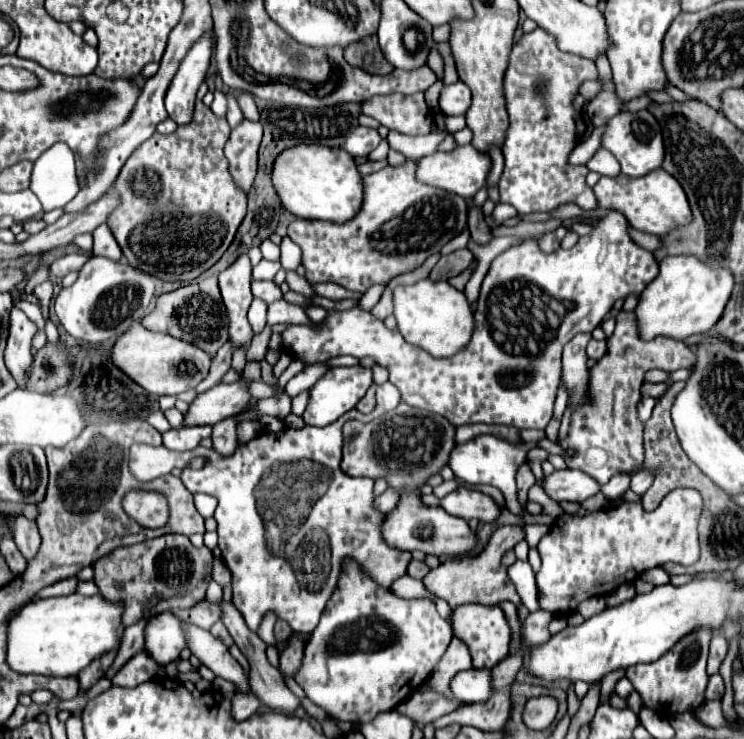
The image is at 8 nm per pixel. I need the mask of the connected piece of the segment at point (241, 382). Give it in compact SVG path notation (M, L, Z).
M239 378L233 384L217 384L211 390L199 394L185 416L185 426L195 424L217 424L225 418L241 414L251 404L249 392L251 380Z

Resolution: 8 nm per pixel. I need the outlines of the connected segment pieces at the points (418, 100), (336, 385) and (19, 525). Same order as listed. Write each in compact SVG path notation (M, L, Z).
M423 94L377 96L363 102L361 112L365 116L375 118L379 124L387 126L389 130L397 130L409 136L429 134L433 124L433 118L423 100Z
M365 366L331 368L331 370L327 370L319 378L319 382L315 382L309 388L309 404L307 404L307 410L303 414L305 424L309 424L309 426L327 426L327 424L335 422L345 412L349 412L351 408L357 406L357 402L365 396L365 392L369 390L371 384L373 384L373 380L371 380L371 368L365 368Z
M17 516L11 520L13 524L13 538L21 550L21 554L29 560L37 554L39 546L41 546L41 536L37 530L37 522L35 520L27 520L25 516Z

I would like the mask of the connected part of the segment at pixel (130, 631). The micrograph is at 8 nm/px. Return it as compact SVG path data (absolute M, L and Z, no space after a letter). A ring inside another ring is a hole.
M141 618L137 624L127 626L125 628L125 638L123 638L123 650L119 650L119 654L115 656L113 666L107 670L107 678L113 676L117 670L121 670L121 666L125 662L129 662L135 654L139 654L141 650L145 650L145 626L147 626L149 618Z

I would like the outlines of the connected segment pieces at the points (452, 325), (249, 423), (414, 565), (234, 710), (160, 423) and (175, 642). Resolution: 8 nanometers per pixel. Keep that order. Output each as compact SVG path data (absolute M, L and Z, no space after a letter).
M431 278L419 280L411 286L399 284L393 290L393 306L395 306L395 320L401 336L423 350L427 350L431 356L449 356L457 354L471 338L473 330L473 312L463 292L455 290L449 282L435 282Z
M245 420L245 422L241 422L241 424L237 426L237 440L239 440L241 444L247 444L247 442L251 442L253 438L257 438L259 430L261 430L259 422L255 422L255 420Z
M411 560L411 562L409 562L407 574L409 574L411 578L421 580L421 578L423 578L427 572L429 572L429 568L427 568L427 564L425 564L425 562L421 562L421 560Z
M235 696L233 704L231 704L231 718L235 722L243 722L243 720L251 718L259 710L259 706L261 706L259 700L251 702L251 698L239 698L239 696Z
M153 412L151 416L147 416L147 422L151 424L151 426L155 426L159 432L167 432L169 430L169 422L167 422L167 418L163 416L163 412Z
M163 612L151 618L151 626L147 626L147 654L151 654L151 658L167 666L179 658L183 648L187 648L187 640L177 616Z

